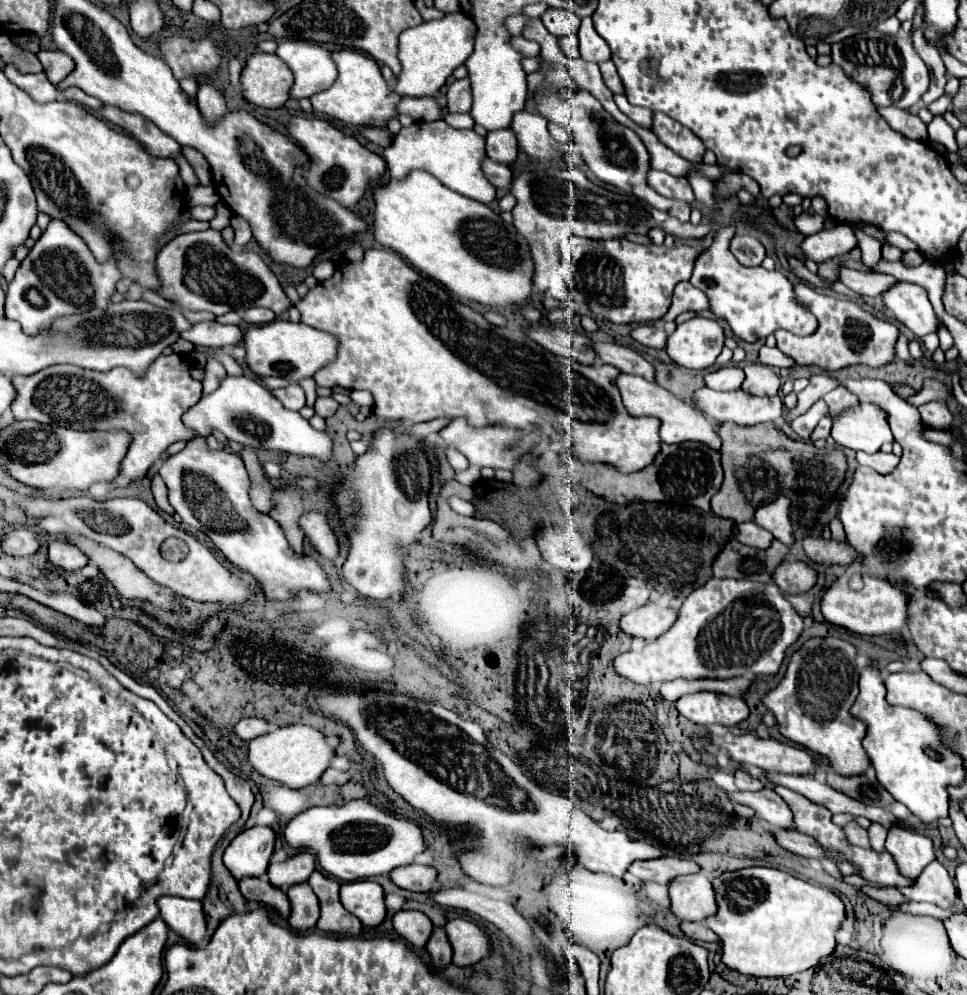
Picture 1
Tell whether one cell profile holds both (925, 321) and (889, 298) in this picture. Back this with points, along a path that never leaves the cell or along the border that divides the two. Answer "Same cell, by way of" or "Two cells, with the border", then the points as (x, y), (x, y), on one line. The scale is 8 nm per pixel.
Same cell, by way of (926, 328)

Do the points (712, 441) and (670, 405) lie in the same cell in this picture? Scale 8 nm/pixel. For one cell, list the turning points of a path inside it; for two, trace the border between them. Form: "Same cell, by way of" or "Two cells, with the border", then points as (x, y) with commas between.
Same cell, by way of (690, 424)

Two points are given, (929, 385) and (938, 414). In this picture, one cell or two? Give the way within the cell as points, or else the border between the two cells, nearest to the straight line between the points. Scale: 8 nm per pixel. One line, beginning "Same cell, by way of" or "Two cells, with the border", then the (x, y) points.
Two cells, with the border (917, 407), (920, 407), (922, 404), (925, 404), (926, 402), (932, 400), (940, 399), (946, 401)

